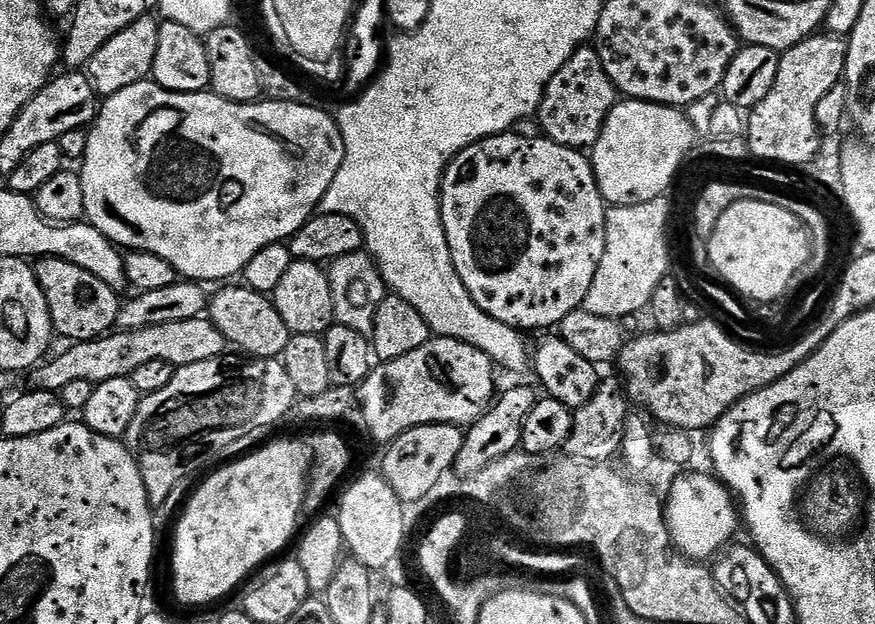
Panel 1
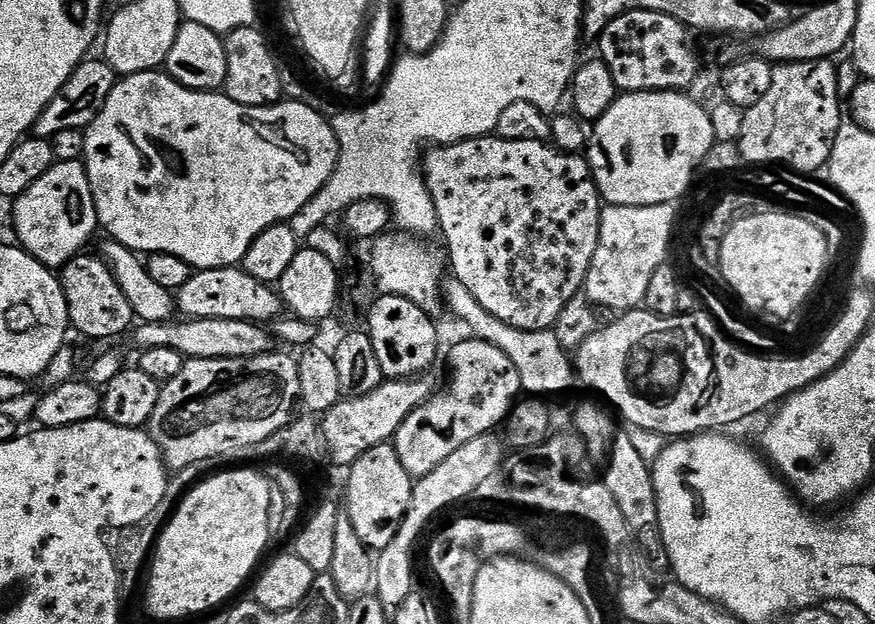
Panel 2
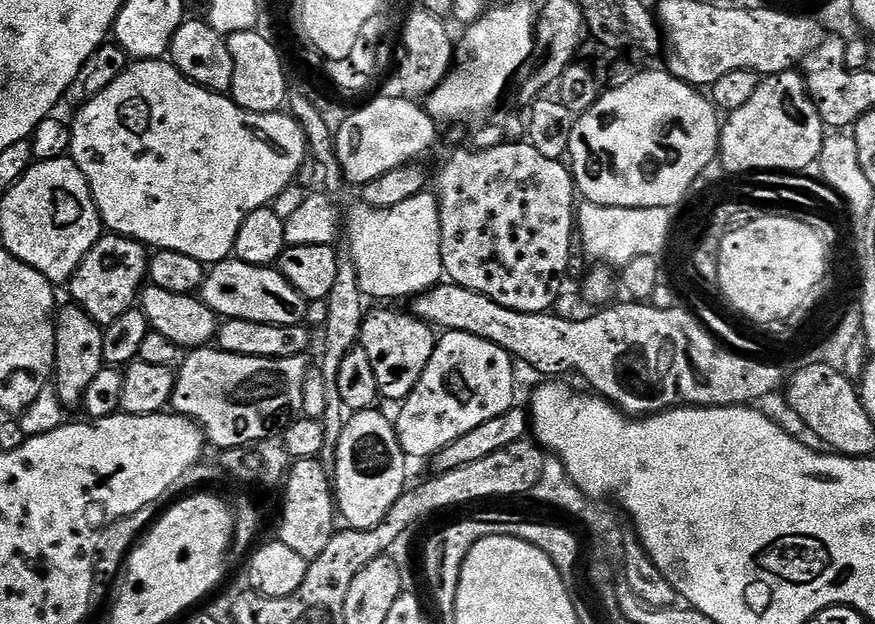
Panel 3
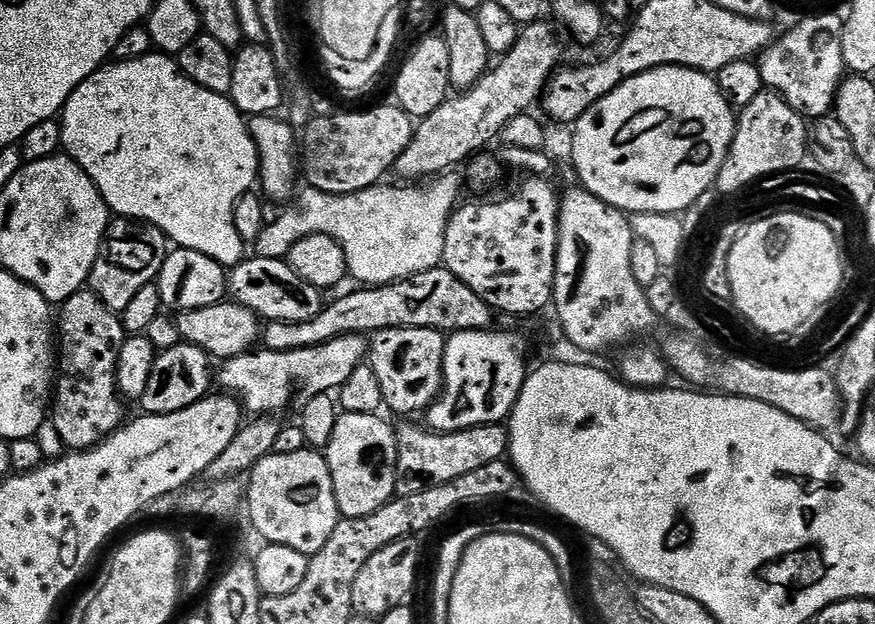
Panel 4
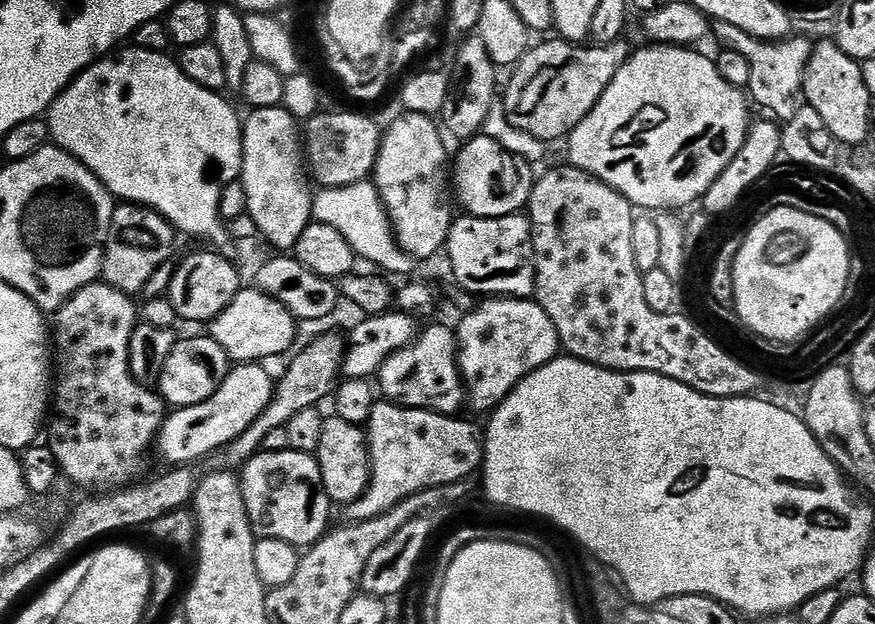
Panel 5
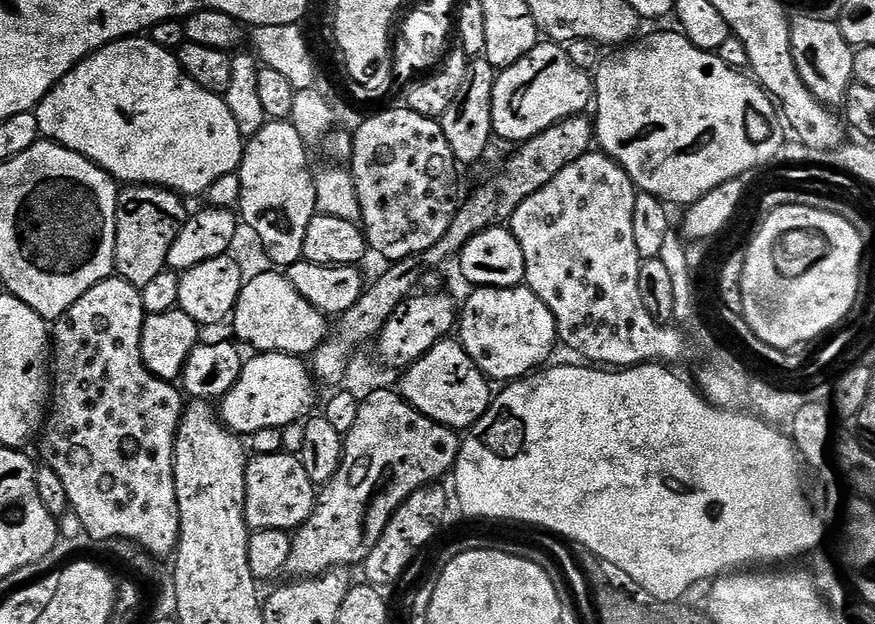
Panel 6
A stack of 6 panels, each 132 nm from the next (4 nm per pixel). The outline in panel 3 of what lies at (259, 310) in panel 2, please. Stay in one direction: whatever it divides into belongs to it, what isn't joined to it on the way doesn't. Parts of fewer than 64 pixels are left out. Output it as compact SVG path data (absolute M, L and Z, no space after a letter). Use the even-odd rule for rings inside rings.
M235 258L221 260L207 269L199 297L217 317L224 320L245 320L266 322L274 326L304 324L307 318L309 300L280 273L279 267L259 268Z

